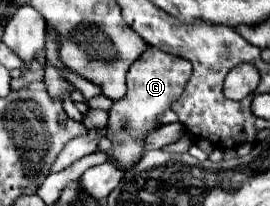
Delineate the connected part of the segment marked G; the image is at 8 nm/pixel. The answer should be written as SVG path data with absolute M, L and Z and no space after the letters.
M147 45L143 55L131 65L127 73L127 95L119 101L113 101L109 109L107 121L107 137L113 143L111 159L119 165L121 171L129 171L131 165L137 165L145 151L145 139L149 133L157 131L159 117L171 109L173 101L177 101L193 73L193 67L187 59L175 57L171 53L163 53L153 45Z

